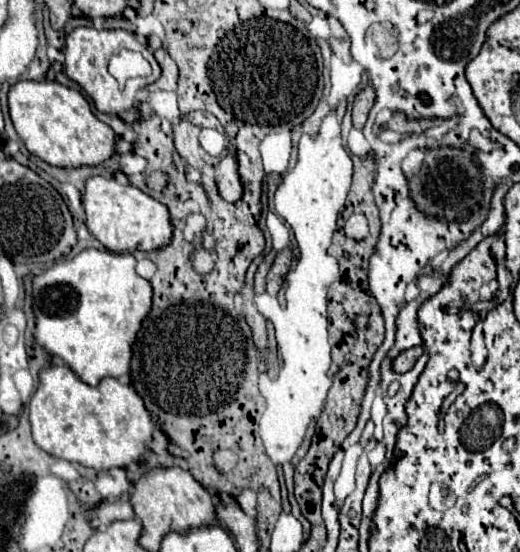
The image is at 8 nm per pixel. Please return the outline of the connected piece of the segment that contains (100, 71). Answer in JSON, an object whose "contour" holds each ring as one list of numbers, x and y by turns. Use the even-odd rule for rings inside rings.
{"contour":[[75,28,73,32,67,34,67,40,65,40,65,74,77,82,95,102,95,108,99,112,105,112,105,114,121,114,125,110,131,110,131,108,139,108,139,100,137,100,137,92,143,90,145,86,153,84,159,80,161,76,161,66,159,62,155,60,153,52,149,50,149,46,143,46,137,42,135,34,127,32,127,30,95,30,95,28],[117,50,137,50,141,52,149,62,151,62,151,68,153,68,153,74,151,78,139,78,135,82,127,82,125,90,119,90,119,84,115,82,115,78,109,74,107,70,107,64,109,64,109,58,111,54,115,54]]}

